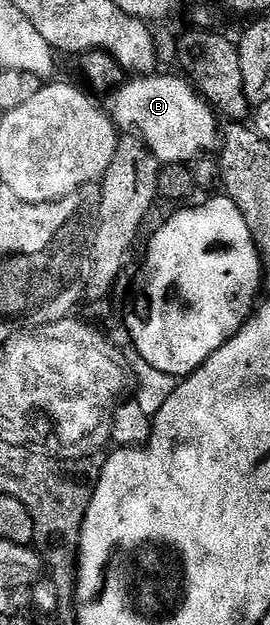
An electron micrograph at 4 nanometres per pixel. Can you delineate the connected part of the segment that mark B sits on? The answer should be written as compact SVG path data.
M143 74L138 78L128 79L114 89L115 101L109 107L110 115L116 125L124 133L140 137L152 156L160 165L187 164L206 152L214 153L221 144L221 124L217 113L198 91L186 79L178 80L175 76L159 76L160 74Z

